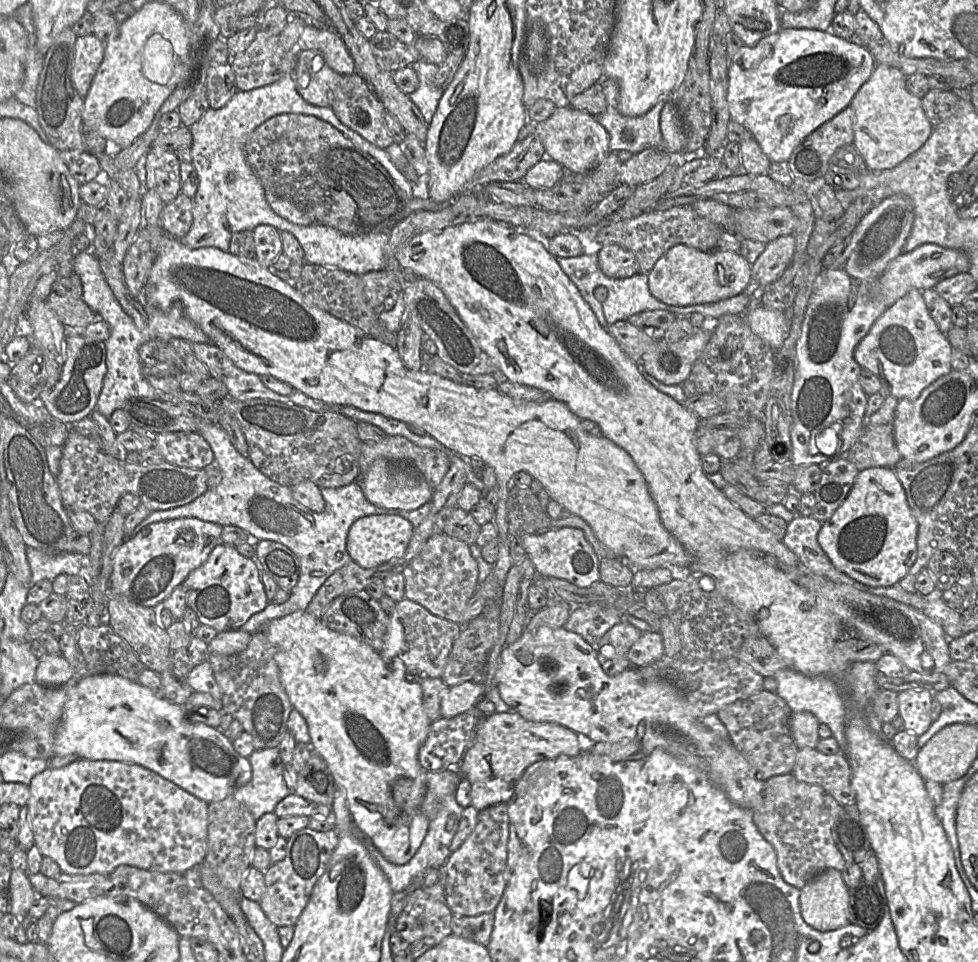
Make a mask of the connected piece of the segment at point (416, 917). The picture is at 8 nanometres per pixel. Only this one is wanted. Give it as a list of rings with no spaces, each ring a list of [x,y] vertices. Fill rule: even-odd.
[[[418,888],[406,899],[397,919],[395,932],[409,944],[430,937],[434,946],[451,934],[452,912],[440,902]]]

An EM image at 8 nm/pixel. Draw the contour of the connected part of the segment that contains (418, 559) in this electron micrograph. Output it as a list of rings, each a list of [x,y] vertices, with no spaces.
[[[444,533],[430,537],[418,555],[410,561],[401,573],[405,579],[404,597],[406,599],[420,604],[435,616],[458,624],[462,622],[462,613],[468,600],[478,588],[477,562],[470,553],[469,545]]]

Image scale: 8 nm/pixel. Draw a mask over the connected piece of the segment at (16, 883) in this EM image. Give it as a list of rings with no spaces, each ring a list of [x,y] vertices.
[[[12,870],[9,888],[9,913],[21,919],[25,929],[38,920],[28,916],[30,908],[37,900],[37,893],[26,871]]]

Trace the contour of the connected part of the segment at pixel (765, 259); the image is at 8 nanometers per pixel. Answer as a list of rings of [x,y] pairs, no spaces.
[[[793,235],[780,236],[767,243],[764,251],[751,265],[751,279],[763,288],[775,282],[791,263],[795,246]]]

